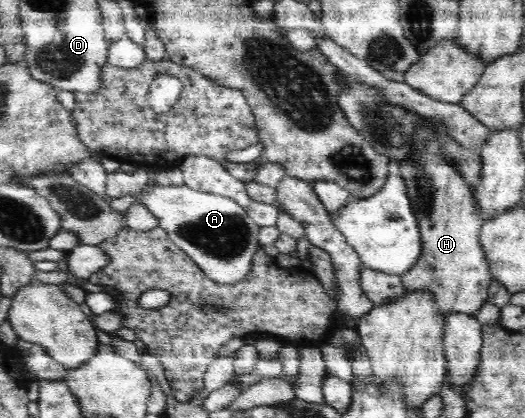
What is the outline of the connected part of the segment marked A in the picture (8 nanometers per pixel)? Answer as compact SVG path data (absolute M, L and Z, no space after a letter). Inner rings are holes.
M186 185L148 187L137 203L144 204L168 237L218 285L235 285L252 270L253 258L262 247L260 226L237 201L218 194L192 190Z

